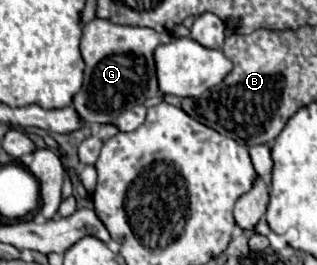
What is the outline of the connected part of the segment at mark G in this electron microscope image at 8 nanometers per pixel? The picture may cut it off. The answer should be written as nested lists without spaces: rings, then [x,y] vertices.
[[[92,20],[82,30],[80,52],[86,62],[84,86],[74,96],[74,108],[86,124],[114,124],[116,118],[130,106],[144,104],[148,98],[158,94],[156,70],[154,70],[154,48],[168,44],[170,34],[160,34],[152,28],[116,26],[108,20]]]

